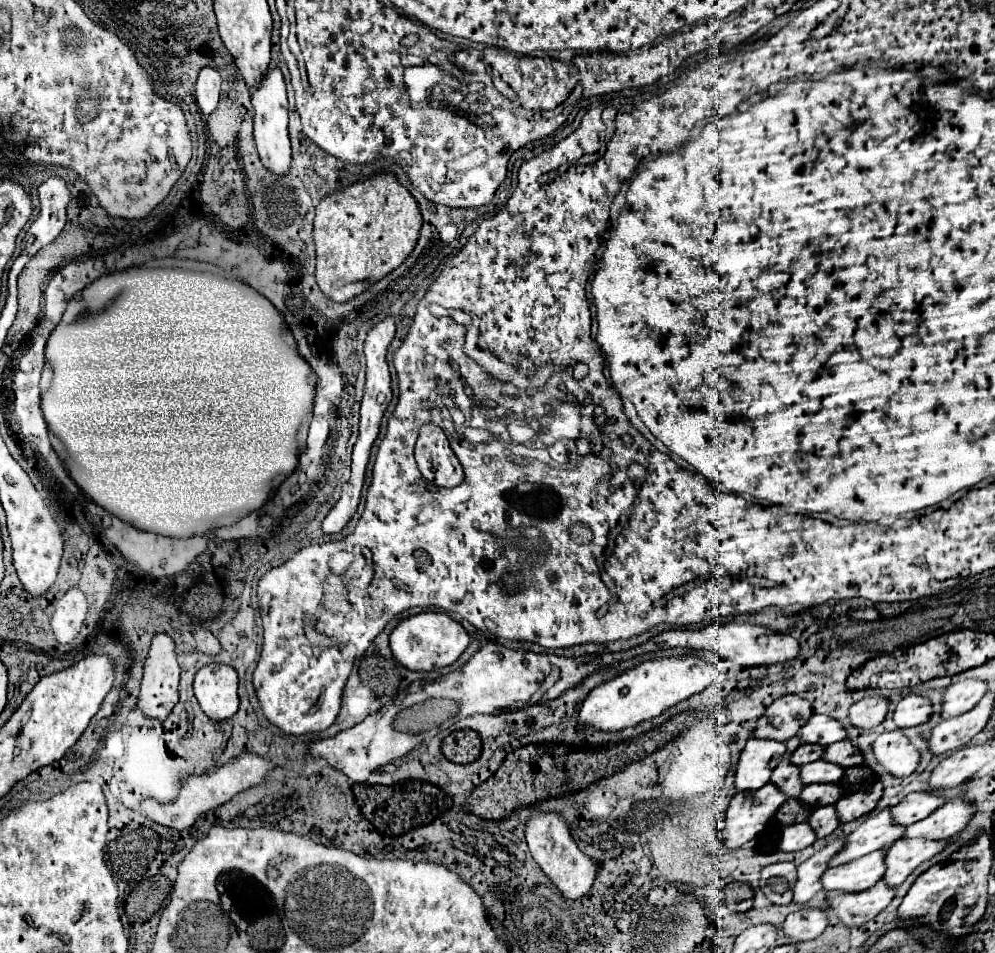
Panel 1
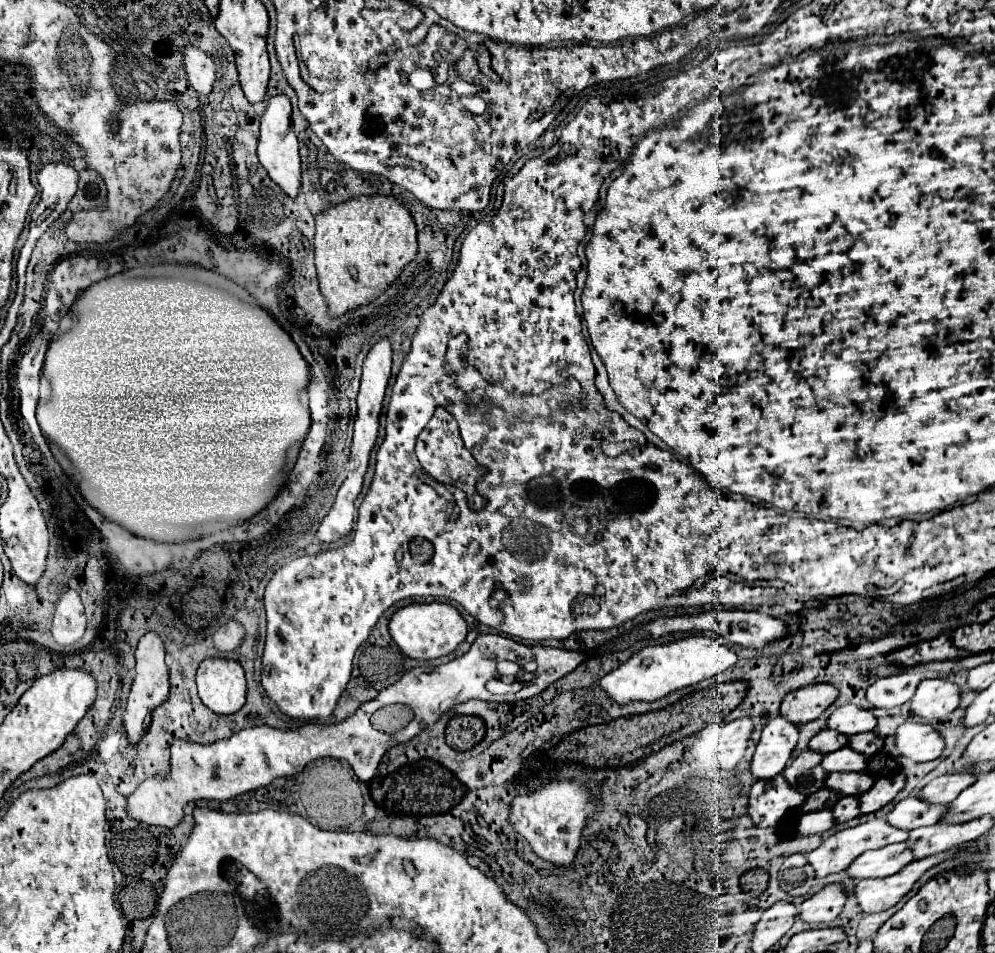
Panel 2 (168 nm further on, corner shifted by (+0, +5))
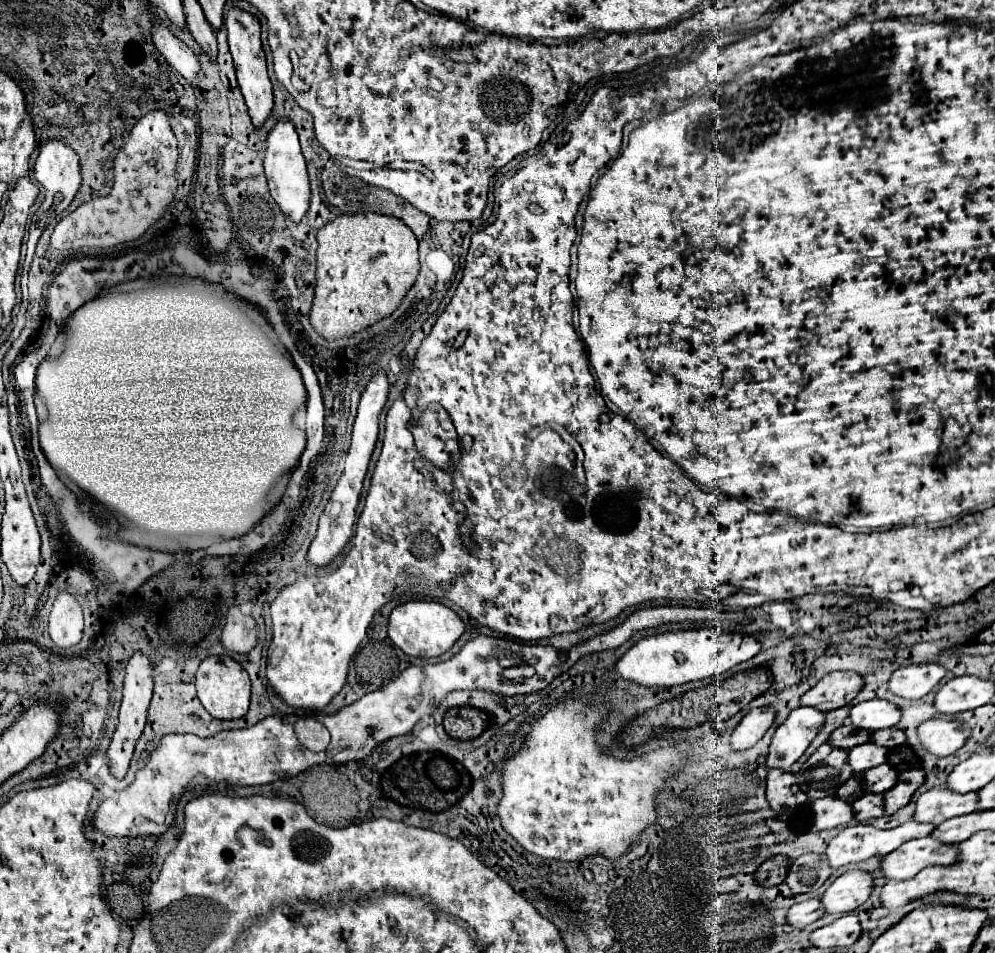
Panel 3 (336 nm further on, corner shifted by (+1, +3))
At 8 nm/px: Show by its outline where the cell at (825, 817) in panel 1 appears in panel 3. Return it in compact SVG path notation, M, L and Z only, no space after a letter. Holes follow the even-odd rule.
M866 793L860 799L856 799L852 803L852 811L854 811L854 819L856 821L866 821L872 817L882 817L884 815L884 801L882 795L874 795L874 793Z

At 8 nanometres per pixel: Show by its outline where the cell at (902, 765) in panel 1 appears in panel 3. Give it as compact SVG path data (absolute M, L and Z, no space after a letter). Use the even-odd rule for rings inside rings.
M930 719L918 727L922 749L936 757L946 757L958 751L970 735L970 729L952 719Z

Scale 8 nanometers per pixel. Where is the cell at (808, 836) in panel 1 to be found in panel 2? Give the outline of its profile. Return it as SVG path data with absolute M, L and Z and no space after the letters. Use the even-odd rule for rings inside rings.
M819 809L819 811L805 813L801 817L799 833L801 835L815 835L815 833L829 831L833 825L835 825L835 817L833 817L831 809Z

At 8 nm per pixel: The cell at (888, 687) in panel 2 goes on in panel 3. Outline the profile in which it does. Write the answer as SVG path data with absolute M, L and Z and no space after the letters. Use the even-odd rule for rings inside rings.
M936 663L900 667L898 671L892 673L888 681L888 691L896 697L920 699L928 695L944 675L946 675L946 669Z

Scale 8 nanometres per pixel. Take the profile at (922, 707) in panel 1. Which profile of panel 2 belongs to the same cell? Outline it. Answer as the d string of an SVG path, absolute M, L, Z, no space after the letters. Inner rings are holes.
M925 679L911 699L913 713L921 719L943 719L961 703L961 687L945 679Z

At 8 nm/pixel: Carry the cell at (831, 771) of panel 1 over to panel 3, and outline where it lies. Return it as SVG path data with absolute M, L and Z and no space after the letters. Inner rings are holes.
M864 743L864 745L856 745L856 747L848 749L846 763L852 767L854 773L862 773L862 771L882 765L886 761L886 753L888 753L886 747L876 747L876 745Z

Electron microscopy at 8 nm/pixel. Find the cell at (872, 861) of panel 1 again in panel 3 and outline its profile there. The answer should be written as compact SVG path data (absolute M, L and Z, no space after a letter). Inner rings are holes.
M922 837L902 843L902 847L882 857L880 871L886 879L908 879L928 865L950 865L954 861L956 845L936 843L932 837Z

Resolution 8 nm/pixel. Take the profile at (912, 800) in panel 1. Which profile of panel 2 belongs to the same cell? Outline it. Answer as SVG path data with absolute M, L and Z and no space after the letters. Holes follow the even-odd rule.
M961 771L961 773L945 773L941 777L935 777L927 787L921 789L921 799L927 803L939 803L939 805L949 805L957 795L973 785L977 781L977 775L971 771Z

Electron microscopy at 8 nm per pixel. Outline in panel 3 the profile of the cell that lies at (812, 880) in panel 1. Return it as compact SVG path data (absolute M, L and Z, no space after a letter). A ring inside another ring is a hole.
M908 821L908 823L902 823L894 829L878 829L874 825L868 825L868 823L858 823L858 825L848 825L844 827L826 847L826 859L828 859L828 865L832 869L838 869L838 867L846 867L846 865L856 865L860 861L866 861L870 857L884 857L886 853L894 851L896 847L900 847L902 843L906 841L912 841L912 839L920 839L920 837L928 837L930 833L934 831L934 827L928 827L924 823L916 823L916 821Z

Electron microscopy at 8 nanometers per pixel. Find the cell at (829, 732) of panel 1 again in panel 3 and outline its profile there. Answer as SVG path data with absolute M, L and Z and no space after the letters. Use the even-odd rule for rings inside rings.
M872 699L852 705L848 719L856 729L878 731L878 729L894 727L900 721L900 709L894 703Z

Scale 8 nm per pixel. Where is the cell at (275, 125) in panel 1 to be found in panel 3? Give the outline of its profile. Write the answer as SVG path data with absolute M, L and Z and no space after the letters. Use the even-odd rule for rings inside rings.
M278 119L268 133L266 153L264 153L264 173L268 179L272 199L280 205L284 215L288 215L292 221L298 223L310 207L310 185L308 185L306 161L300 153L298 135L296 135L294 125L288 119Z

